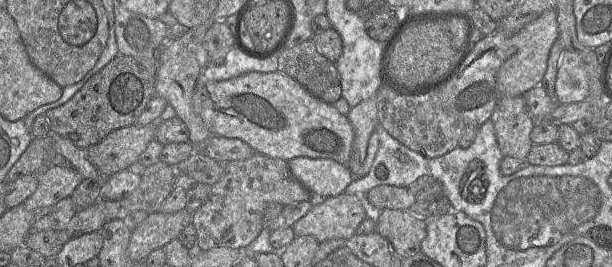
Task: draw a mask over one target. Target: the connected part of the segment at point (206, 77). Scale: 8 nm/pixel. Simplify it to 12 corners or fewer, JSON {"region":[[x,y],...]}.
{"region":[[234,46],[197,82],[278,71],[277,57],[261,59]]}

